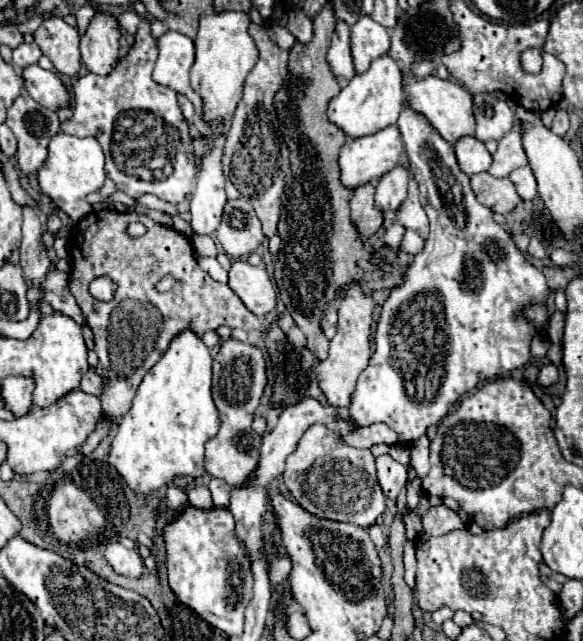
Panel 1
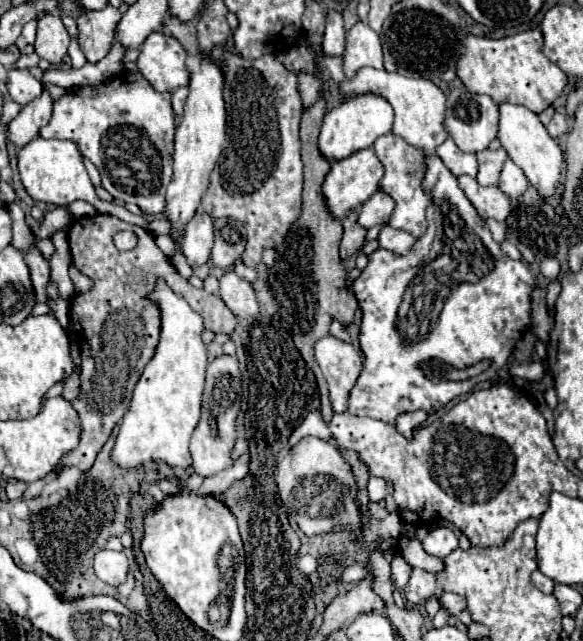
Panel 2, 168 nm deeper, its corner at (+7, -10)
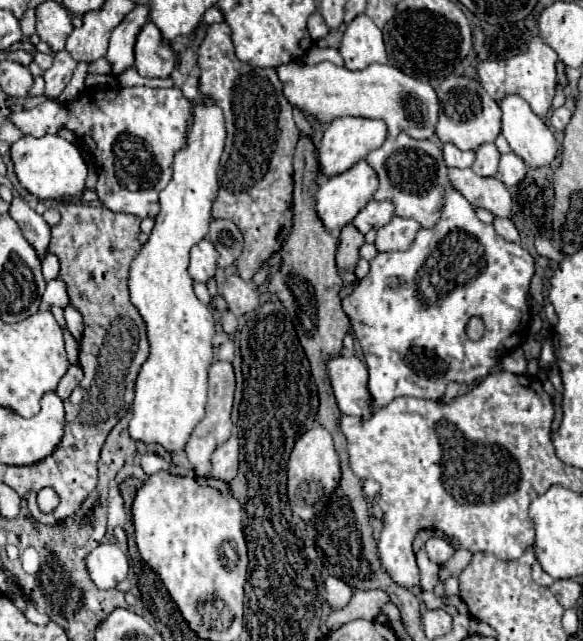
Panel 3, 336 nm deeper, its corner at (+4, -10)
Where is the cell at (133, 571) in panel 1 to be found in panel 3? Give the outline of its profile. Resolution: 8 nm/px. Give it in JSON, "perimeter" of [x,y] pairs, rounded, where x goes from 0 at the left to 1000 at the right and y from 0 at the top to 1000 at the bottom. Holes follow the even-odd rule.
{"perimeter":[[[172,849],[148,871],[148,883],[161,911],[175,920],[199,917],[220,899],[220,867],[199,849]]]}

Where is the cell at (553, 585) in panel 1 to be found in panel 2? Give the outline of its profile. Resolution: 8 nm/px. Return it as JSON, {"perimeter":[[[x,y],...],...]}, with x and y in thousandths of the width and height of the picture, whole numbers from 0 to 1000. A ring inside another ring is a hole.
{"perimeter":[[[925,889],[914,892],[914,911],[918,911],[925,920],[931,920],[935,927],[945,927],[945,924],[949,924],[949,914],[952,914],[952,908],[949,908],[945,902],[931,899]]]}

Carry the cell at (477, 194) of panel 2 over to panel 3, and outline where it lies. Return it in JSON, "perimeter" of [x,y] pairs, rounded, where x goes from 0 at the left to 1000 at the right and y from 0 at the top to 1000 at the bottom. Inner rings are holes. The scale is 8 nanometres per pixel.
{"perimeter":[[[772,262],[768,265],[772,287],[792,300],[792,306],[813,321],[830,324],[858,340],[875,340],[878,309],[871,293],[851,278],[816,275],[806,262]]]}

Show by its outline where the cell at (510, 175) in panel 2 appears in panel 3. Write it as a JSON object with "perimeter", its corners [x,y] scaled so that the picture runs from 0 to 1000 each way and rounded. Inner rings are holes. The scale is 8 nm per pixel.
{"perimeter":[[[875,237],[875,240],[864,240],[864,243],[858,246],[858,262],[854,262],[851,278],[854,278],[864,290],[878,293],[878,290],[885,290],[885,287],[902,275],[902,268],[906,268],[906,262],[902,262],[899,250]]]}

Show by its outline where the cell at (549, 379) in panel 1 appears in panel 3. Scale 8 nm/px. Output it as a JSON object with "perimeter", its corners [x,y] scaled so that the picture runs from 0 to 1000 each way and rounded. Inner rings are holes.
{"perimeter":[[[882,543],[878,549],[868,549],[861,559],[861,574],[878,583],[899,583],[902,580],[902,562],[895,543]]]}

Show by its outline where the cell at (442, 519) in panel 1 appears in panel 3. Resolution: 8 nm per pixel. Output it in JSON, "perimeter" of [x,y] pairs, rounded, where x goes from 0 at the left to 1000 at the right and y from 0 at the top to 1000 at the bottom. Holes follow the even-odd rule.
{"perimeter":[[[741,836],[731,846],[731,861],[734,861],[734,871],[741,877],[758,880],[779,864],[779,855],[775,855],[775,849],[772,849],[772,842],[765,836]]]}

